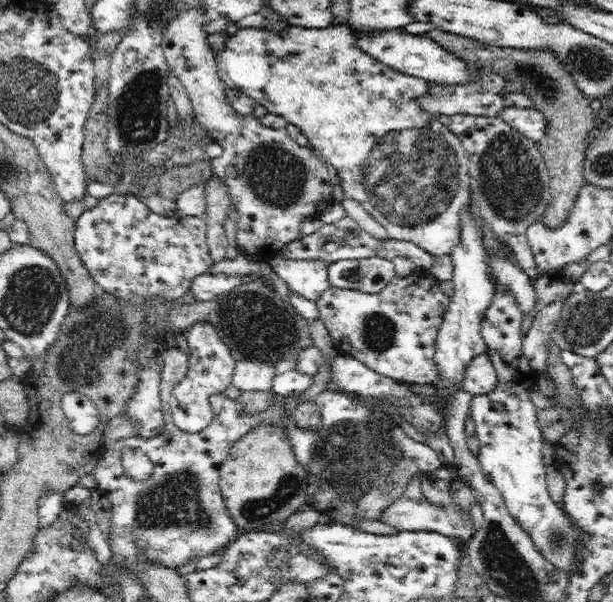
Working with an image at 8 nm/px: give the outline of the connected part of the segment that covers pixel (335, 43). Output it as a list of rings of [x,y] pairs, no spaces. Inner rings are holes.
[[[331,25],[324,28],[308,28],[290,26],[283,34],[277,35],[268,29],[261,27],[239,28],[235,35],[228,35],[223,49],[213,53],[213,58],[218,64],[218,76],[224,81],[227,88],[239,90],[261,104],[272,114],[283,116],[288,123],[300,127],[302,132],[309,138],[309,147],[323,160],[329,162],[337,170],[339,185],[344,191],[345,197],[358,201],[377,222],[387,230],[388,238],[401,240],[417,245],[421,250],[431,254],[435,258],[450,255],[452,250],[459,244],[460,219],[459,214],[463,206],[470,201],[470,175],[468,172],[468,155],[461,145],[459,138],[450,130],[449,126],[441,124],[438,115],[429,115],[418,105],[418,99],[429,91],[431,83],[423,78],[407,75],[395,71],[391,67],[377,61],[367,55],[357,46],[357,40],[347,25]]]

